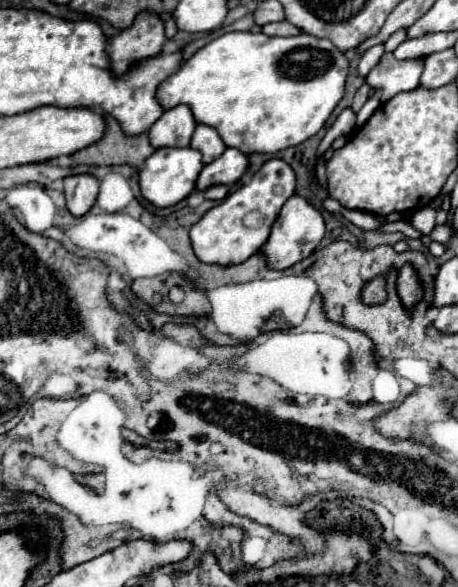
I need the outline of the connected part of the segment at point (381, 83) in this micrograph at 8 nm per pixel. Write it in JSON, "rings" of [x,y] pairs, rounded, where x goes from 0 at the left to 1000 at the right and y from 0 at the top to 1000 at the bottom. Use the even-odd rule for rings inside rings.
{"rings":[[[838,90],[830,107],[799,128],[799,141],[830,155],[830,172],[843,175],[860,162],[900,155],[913,148],[917,124],[921,124],[921,104],[895,101],[895,104],[869,104],[856,90]]]}

